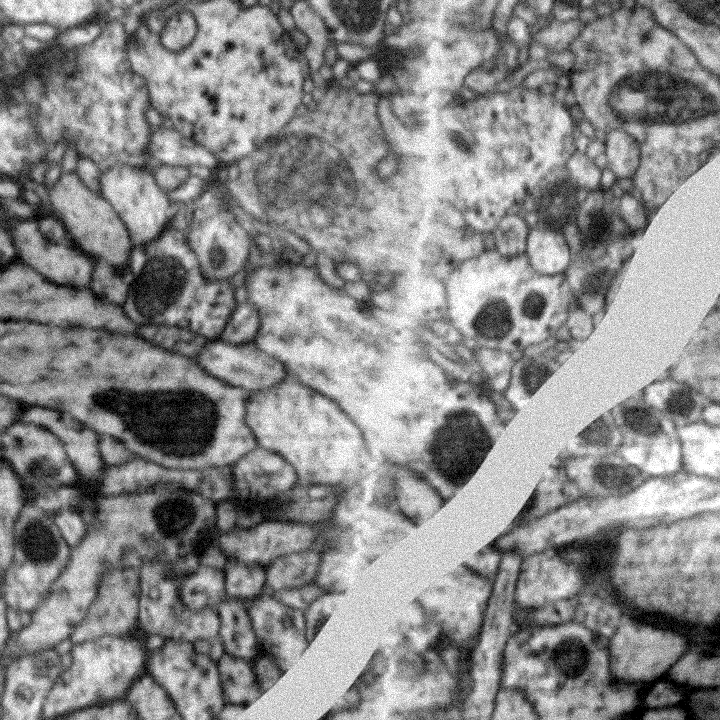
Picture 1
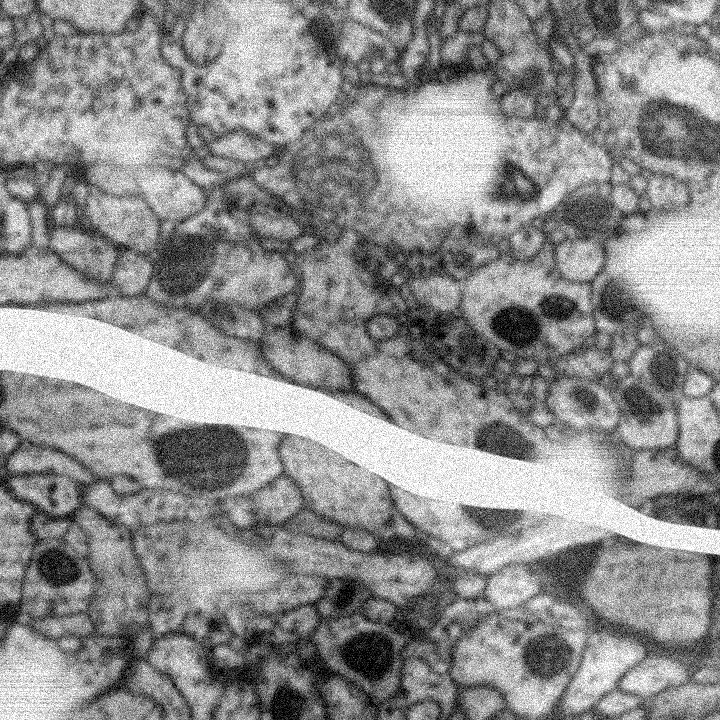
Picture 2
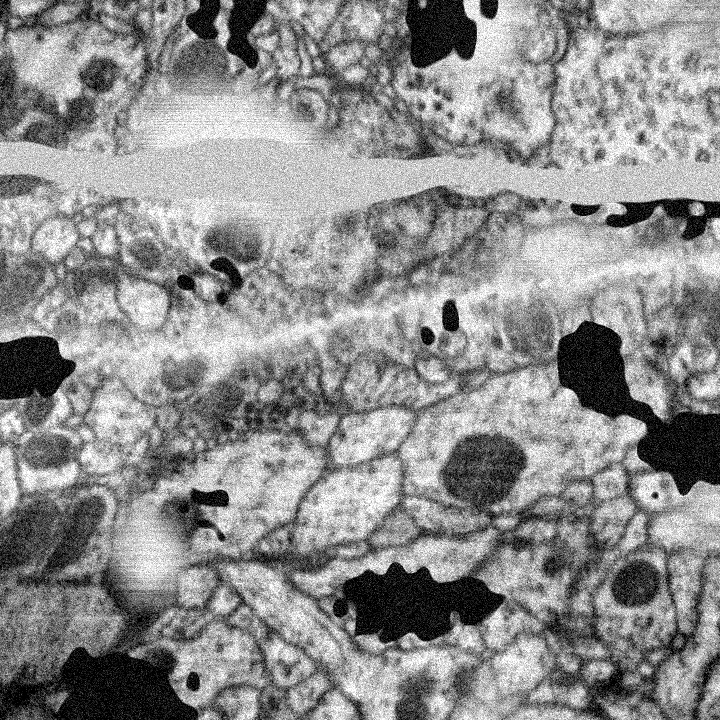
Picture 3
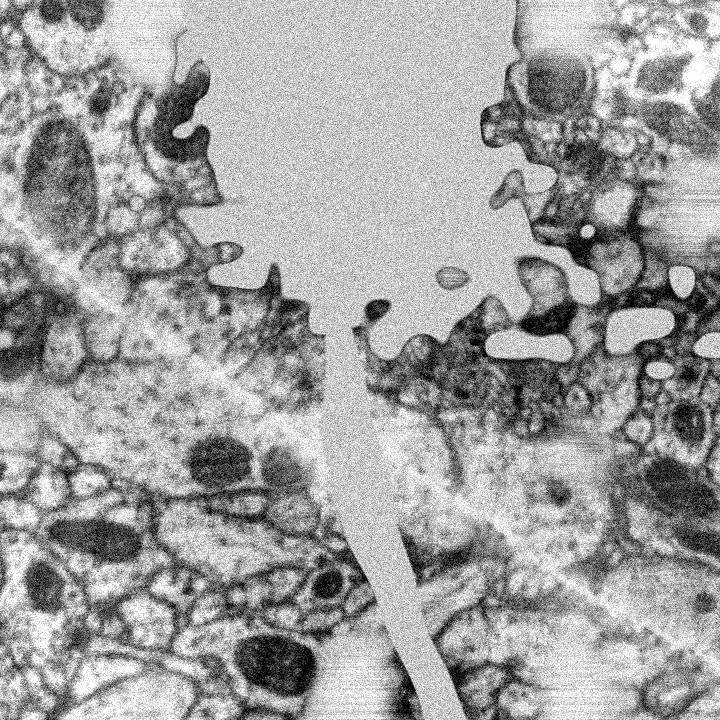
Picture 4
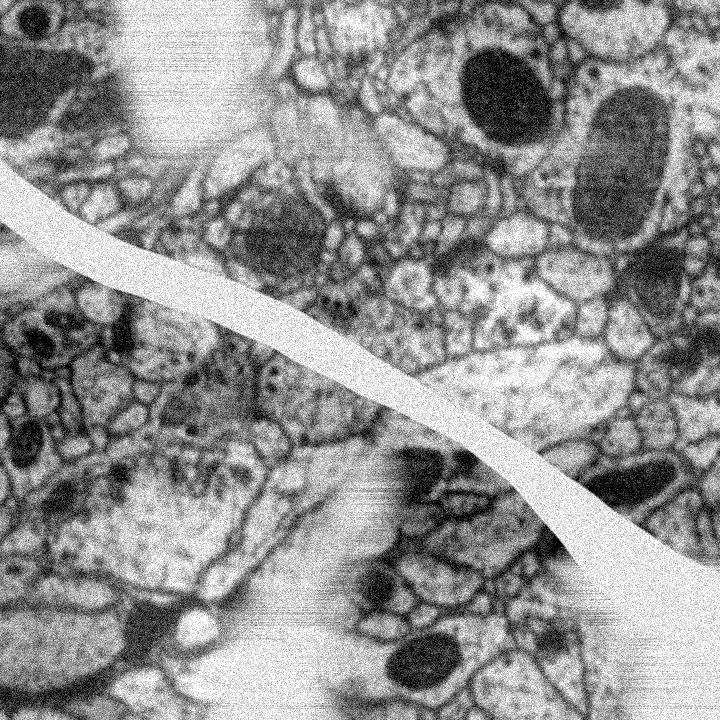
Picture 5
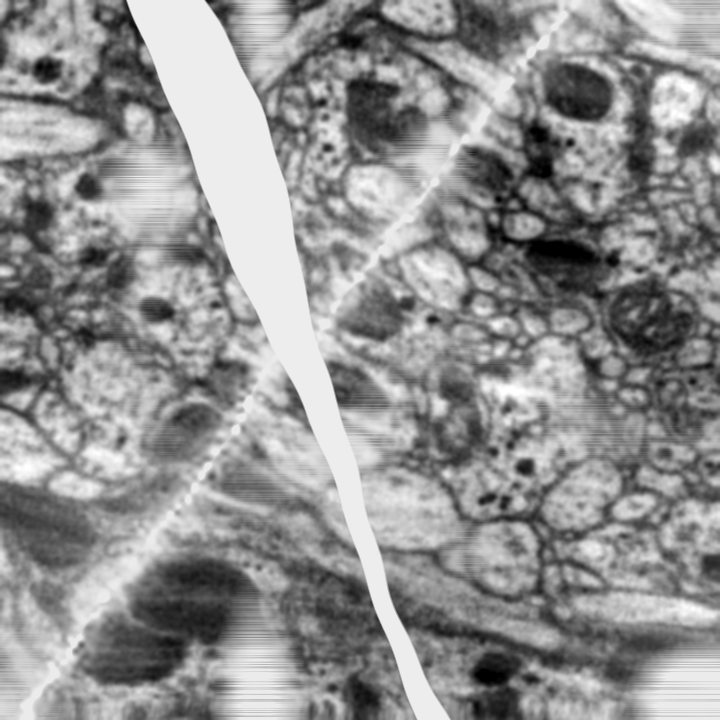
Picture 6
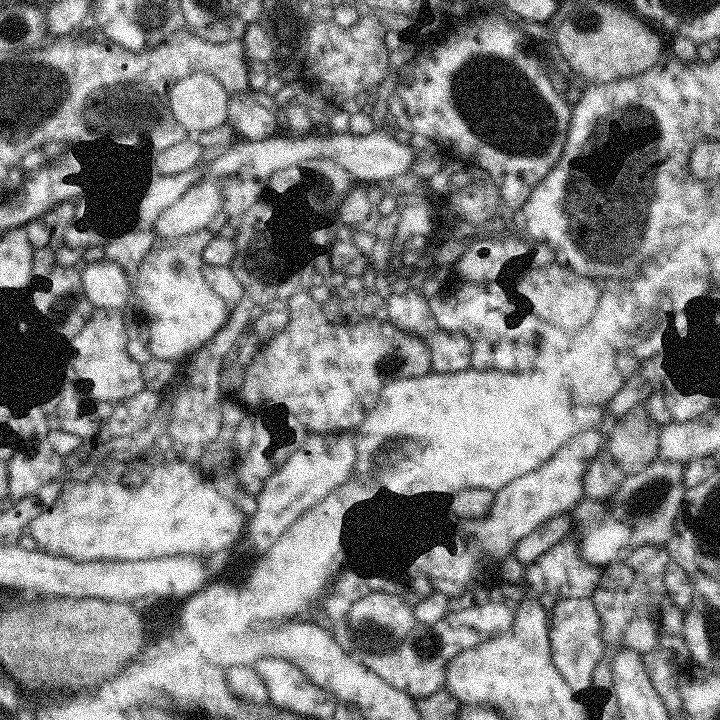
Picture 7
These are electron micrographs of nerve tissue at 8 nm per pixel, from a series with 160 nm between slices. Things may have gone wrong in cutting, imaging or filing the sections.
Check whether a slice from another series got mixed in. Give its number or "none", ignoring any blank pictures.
6

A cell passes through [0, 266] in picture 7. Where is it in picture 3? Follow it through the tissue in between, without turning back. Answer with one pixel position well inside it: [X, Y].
[55, 239]

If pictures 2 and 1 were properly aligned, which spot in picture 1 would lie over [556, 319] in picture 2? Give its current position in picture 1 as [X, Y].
[537, 314]

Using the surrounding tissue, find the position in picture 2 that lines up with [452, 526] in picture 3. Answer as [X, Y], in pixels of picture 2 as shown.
[249, 512]

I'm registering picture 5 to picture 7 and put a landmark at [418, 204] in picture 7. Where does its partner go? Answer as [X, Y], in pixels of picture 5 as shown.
[421, 190]

